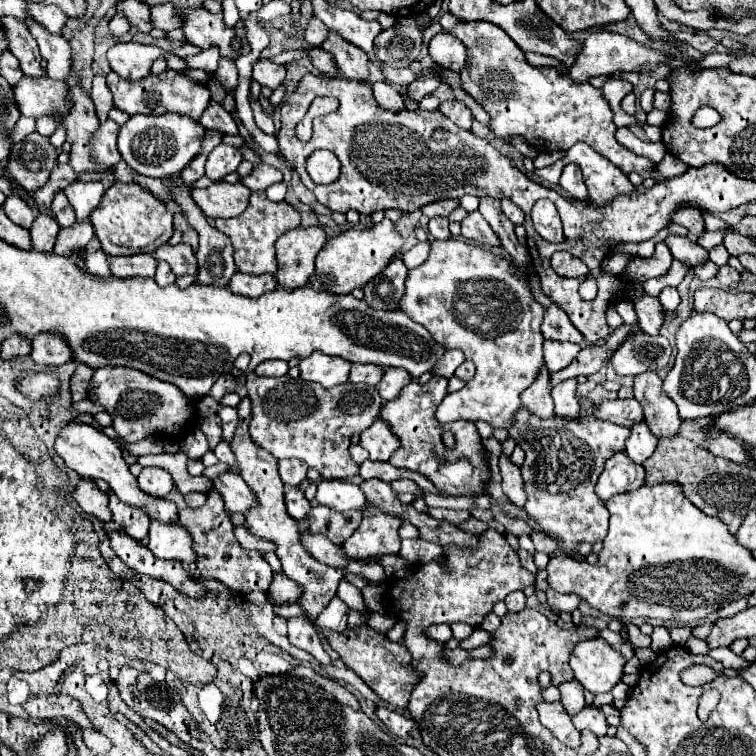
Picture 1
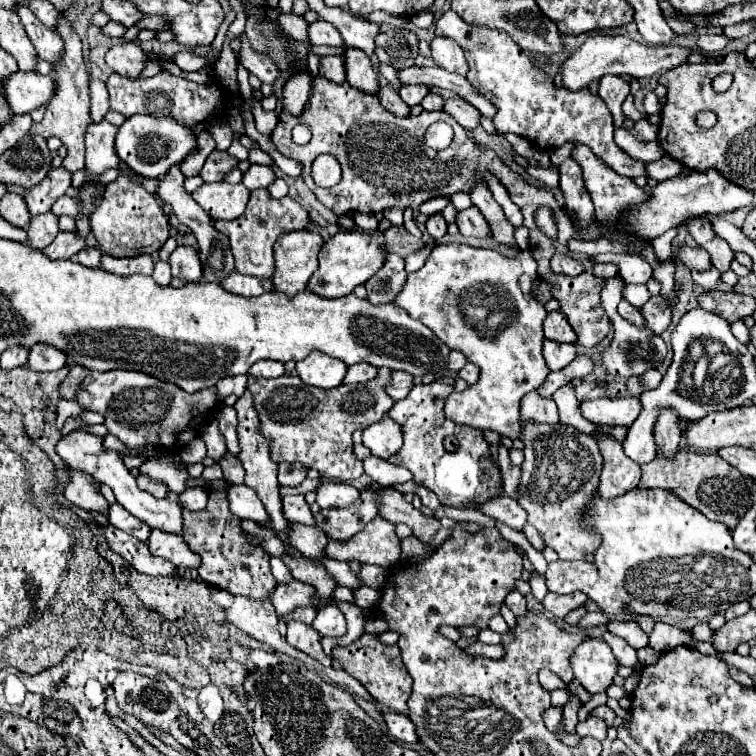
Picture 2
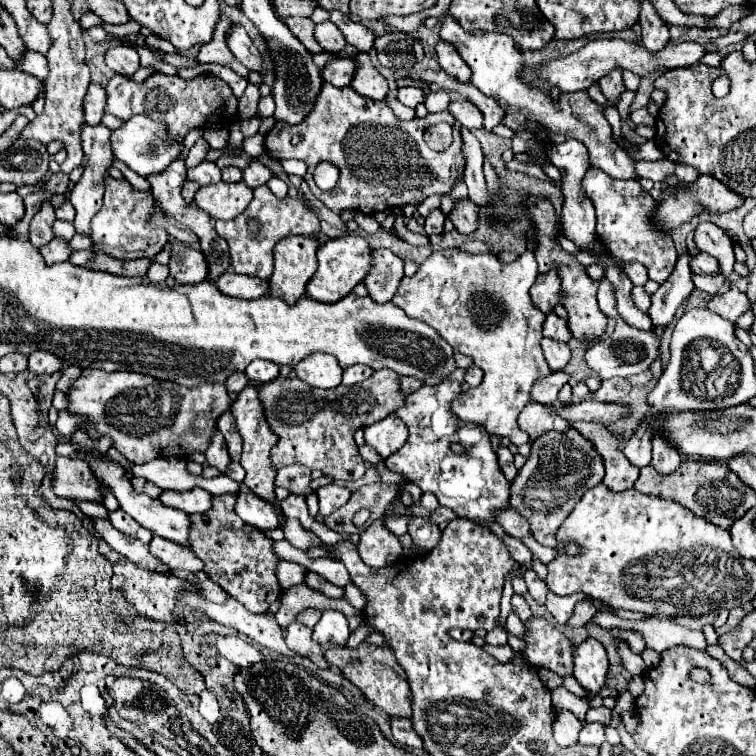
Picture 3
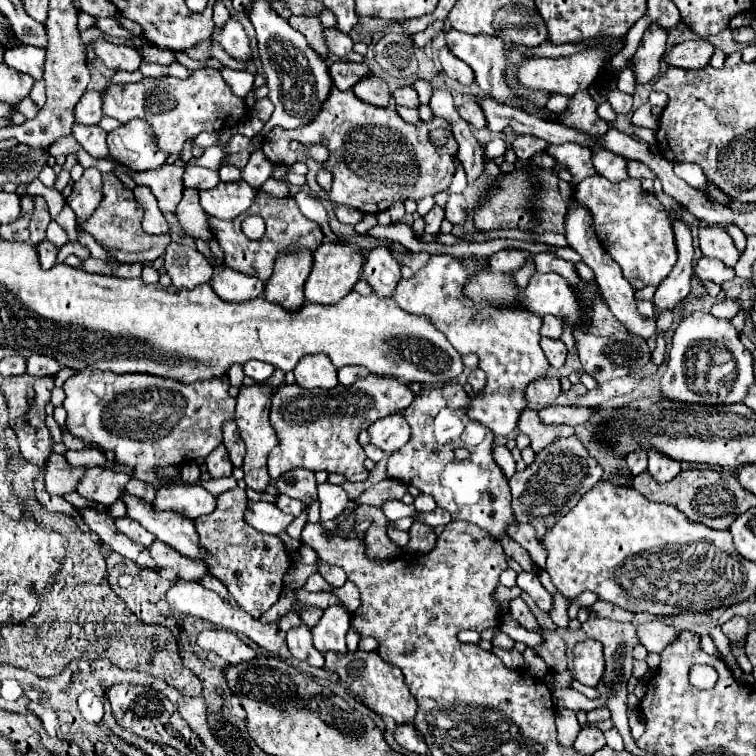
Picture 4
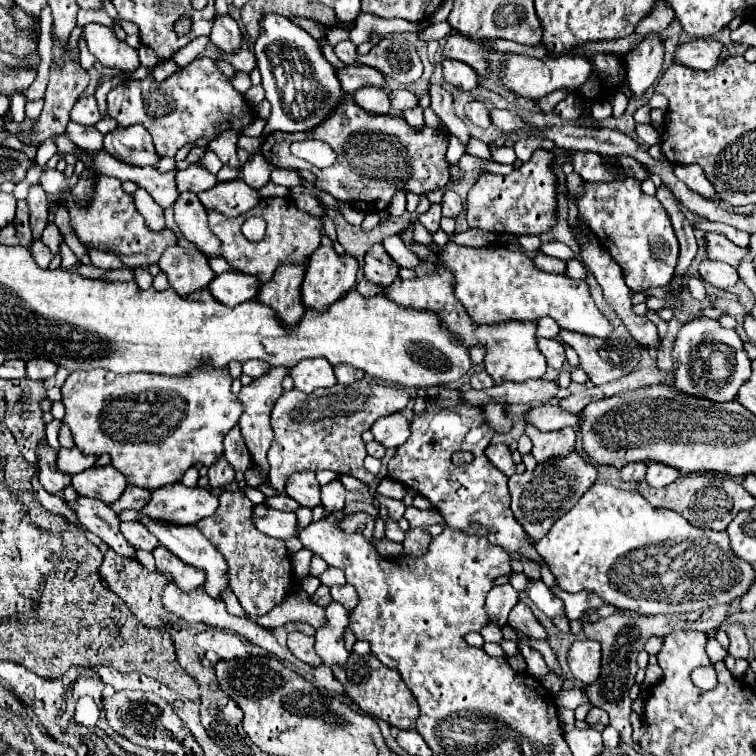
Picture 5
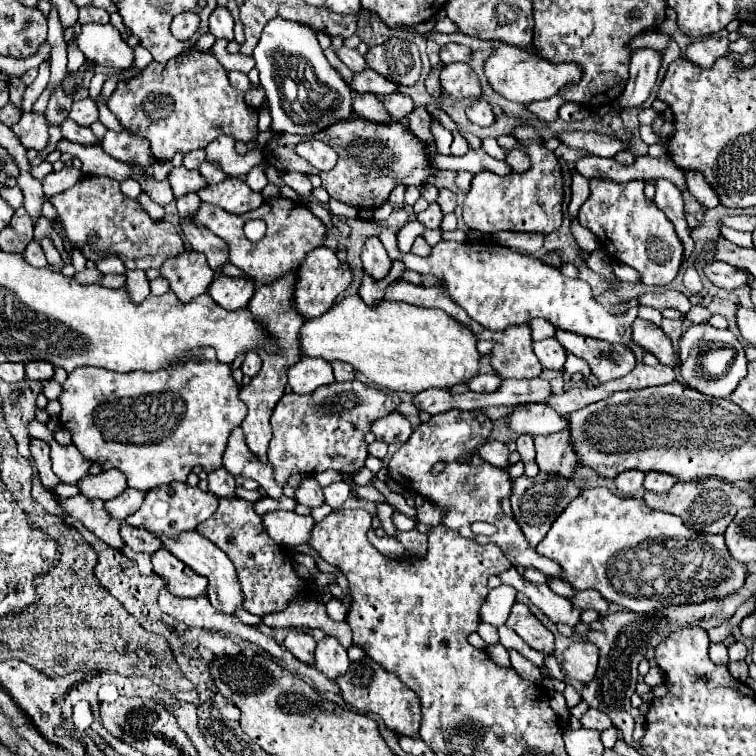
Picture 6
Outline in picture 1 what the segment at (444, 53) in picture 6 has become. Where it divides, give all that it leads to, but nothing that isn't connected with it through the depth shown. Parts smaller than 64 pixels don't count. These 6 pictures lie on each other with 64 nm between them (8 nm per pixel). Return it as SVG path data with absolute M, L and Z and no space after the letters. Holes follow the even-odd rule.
M444 14L438 22L448 34L460 38L466 46L468 60L464 72L460 72L464 90L490 114L490 128L498 138L518 134L524 136L530 146L550 150L568 150L582 140L624 174L636 172L642 178L660 180L654 162L632 154L614 140L612 110L606 104L602 90L592 88L588 82L574 84L566 74L556 72L556 68L536 68L528 64L524 52L494 24L460 22L454 16L444 18Z

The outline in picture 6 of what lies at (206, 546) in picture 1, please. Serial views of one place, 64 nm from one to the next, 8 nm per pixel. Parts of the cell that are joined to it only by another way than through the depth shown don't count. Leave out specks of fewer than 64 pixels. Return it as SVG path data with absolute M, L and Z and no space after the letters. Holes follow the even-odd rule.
M220 498L218 510L212 514L212 518L204 520L196 528L196 532L222 548L234 562L240 576L242 592L244 596L248 596L250 614L266 616L270 612L282 612L294 598L310 590L308 578L300 578L292 562L288 562L288 550L284 552L284 548L280 548L274 540L270 540L268 532L264 532L264 524L260 524L260 516L254 512L252 502L242 498Z

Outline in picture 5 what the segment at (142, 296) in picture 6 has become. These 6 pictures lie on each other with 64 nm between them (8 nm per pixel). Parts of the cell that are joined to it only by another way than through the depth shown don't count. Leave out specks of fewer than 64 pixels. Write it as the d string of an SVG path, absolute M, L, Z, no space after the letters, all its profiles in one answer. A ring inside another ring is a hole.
M134 268L134 282L140 290L148 290L152 284L152 276L146 268Z

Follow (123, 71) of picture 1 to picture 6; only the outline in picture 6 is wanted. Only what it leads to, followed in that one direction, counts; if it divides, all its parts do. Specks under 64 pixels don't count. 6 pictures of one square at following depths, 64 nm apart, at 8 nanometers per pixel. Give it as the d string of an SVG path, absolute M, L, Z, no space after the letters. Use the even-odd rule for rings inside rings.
M84 24L76 44L86 60L106 68L126 70L134 60L132 48L122 40L112 24Z

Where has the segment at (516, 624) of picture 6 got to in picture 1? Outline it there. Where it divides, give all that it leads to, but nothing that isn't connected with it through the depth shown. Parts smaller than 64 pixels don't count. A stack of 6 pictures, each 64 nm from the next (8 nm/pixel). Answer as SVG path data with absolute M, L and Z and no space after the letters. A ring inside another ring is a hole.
M522 590L508 594L508 596L504 598L504 602L506 602L506 606L508 606L510 612L520 612L520 610L526 608L526 596L524 596Z

